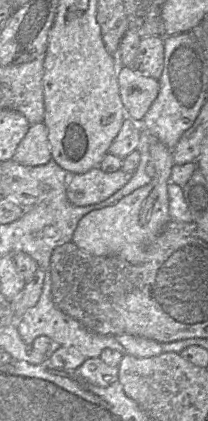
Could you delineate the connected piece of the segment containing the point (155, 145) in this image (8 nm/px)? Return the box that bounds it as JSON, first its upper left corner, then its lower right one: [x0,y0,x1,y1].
[72,137,174,265]

